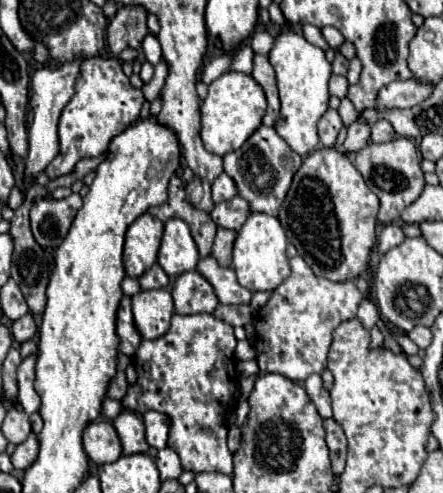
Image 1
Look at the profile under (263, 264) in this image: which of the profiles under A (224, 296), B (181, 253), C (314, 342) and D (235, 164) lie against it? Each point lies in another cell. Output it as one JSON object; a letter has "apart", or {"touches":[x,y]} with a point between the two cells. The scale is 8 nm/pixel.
{"A":{"touches":[239,282]},"B":"apart","C":{"touches":[286,277]},"D":{"touches":[264,212]}}

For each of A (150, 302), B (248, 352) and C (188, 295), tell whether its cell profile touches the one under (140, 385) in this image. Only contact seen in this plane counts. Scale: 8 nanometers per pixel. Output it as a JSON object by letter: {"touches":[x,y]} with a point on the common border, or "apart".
{"A":{"touches":[164,333]},"B":{"touches":[234,351]},"C":{"touches":[193,313]}}

